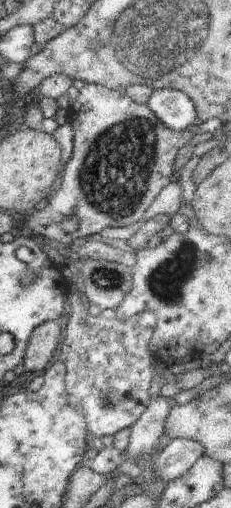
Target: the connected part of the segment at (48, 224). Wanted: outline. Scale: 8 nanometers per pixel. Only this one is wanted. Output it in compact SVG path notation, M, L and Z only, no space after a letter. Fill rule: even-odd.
M86 84L78 94L75 102L69 107L70 119L69 122L74 130L73 136L73 150L72 156L68 160L68 162L62 167L61 175L59 177L58 185L56 186L53 195L49 198L47 205L42 210L33 209L27 215L26 222L31 228L34 237L38 240L57 240L57 242L63 242L69 246L75 238L87 238L92 234L99 234L104 228L107 227L135 227L137 226L142 218L143 214L155 197L161 192L162 188L165 188L170 181L169 176L173 170L173 163L175 160L175 156L177 156L177 151L185 144L189 144L191 139L195 134L193 134L189 129L183 129L180 131L174 131L173 129L169 129L167 125L163 124L152 112L151 109L147 105L137 104L133 102L125 90L123 91L114 91L104 87L103 85L94 85L94 84ZM68 216L76 216L79 221L79 226L76 231L71 231L68 233L67 231L59 230L59 224L64 218Z

